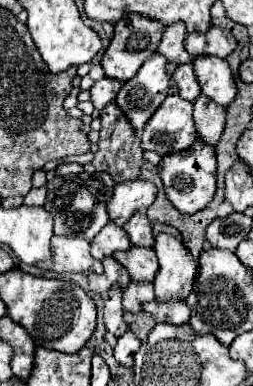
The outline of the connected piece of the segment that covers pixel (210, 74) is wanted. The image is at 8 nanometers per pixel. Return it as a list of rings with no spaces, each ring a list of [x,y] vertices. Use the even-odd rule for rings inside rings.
[[[201,57],[199,61],[193,61],[193,67],[201,85],[201,93],[217,105],[229,107],[237,95],[237,85],[227,61],[219,57]]]

